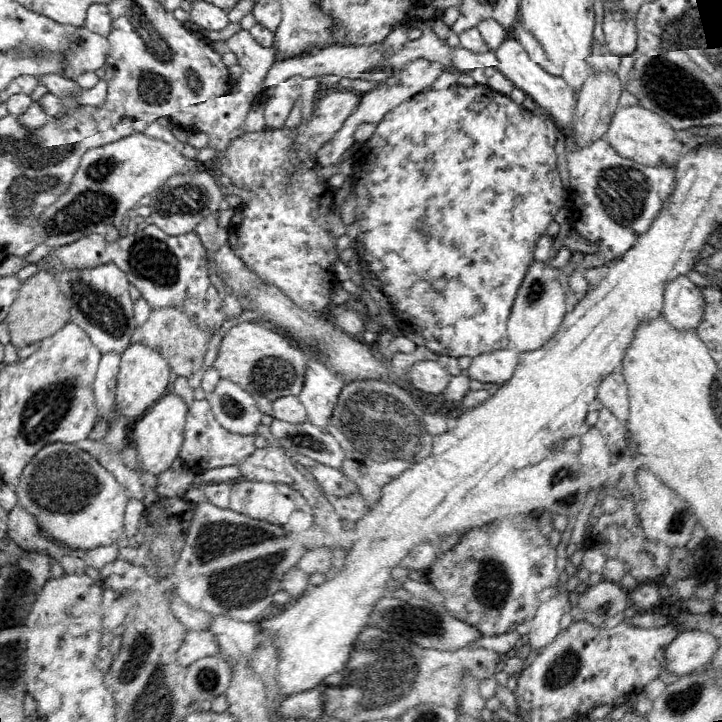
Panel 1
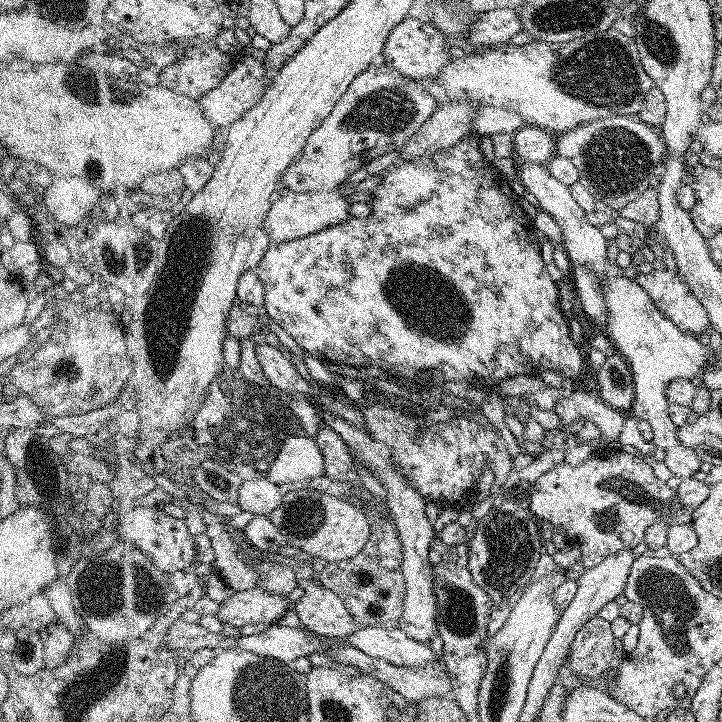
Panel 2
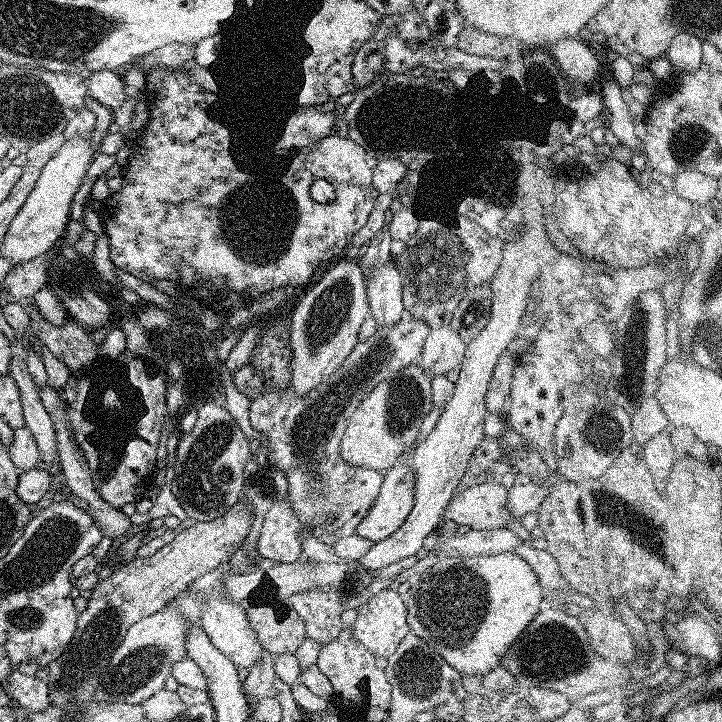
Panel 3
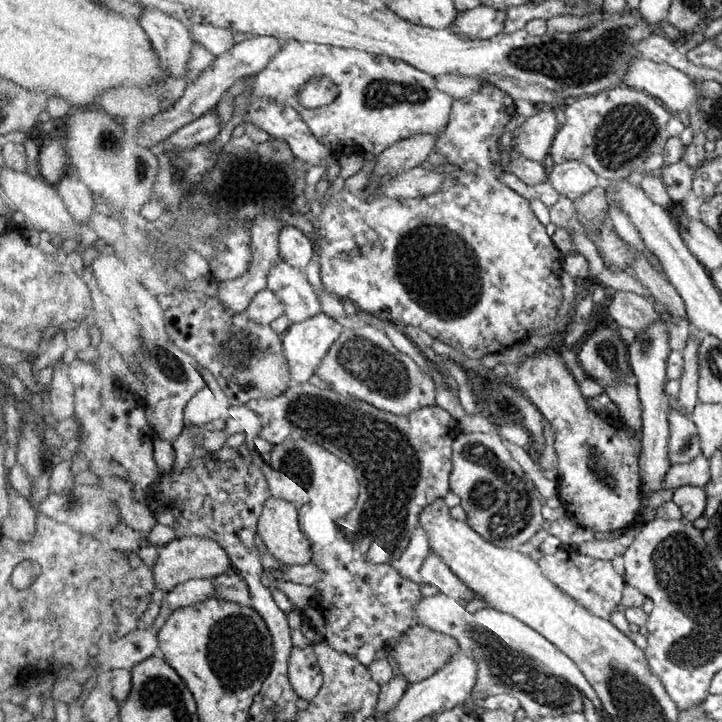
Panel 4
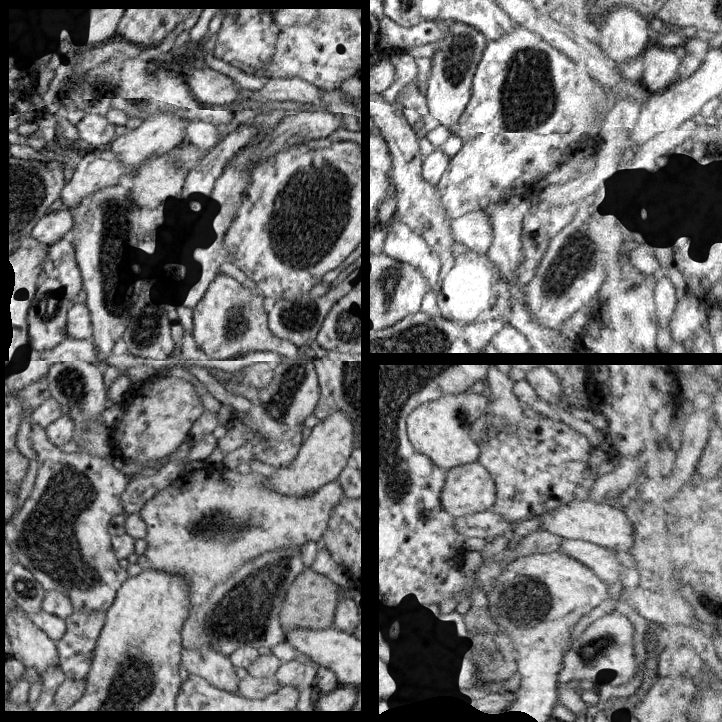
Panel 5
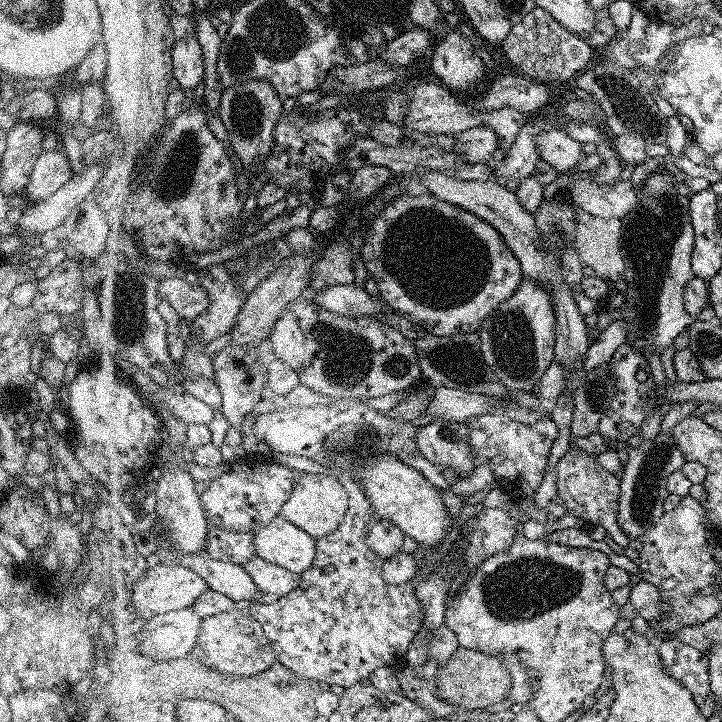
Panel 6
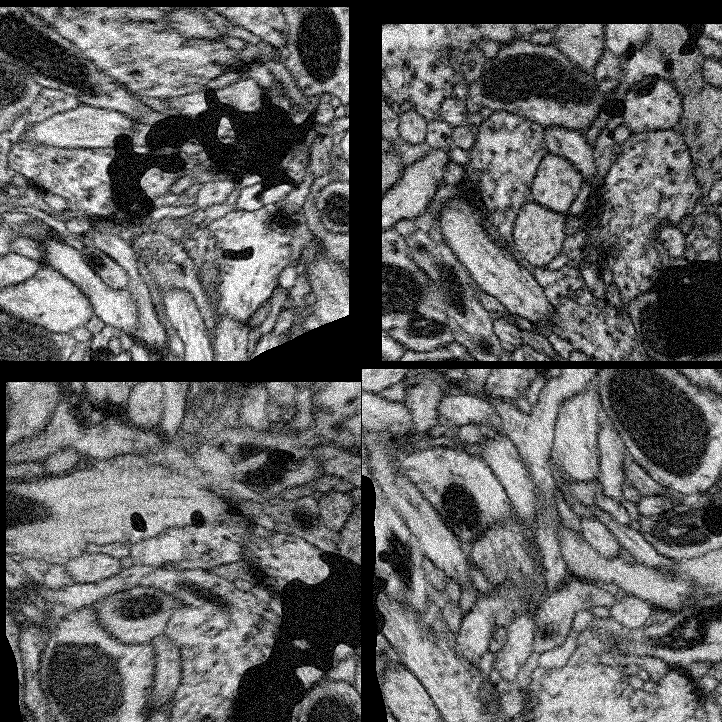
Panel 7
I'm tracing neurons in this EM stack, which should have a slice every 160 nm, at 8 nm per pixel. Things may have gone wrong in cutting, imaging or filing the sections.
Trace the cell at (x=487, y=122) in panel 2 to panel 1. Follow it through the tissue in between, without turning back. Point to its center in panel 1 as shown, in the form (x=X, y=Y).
(x=576, y=70)

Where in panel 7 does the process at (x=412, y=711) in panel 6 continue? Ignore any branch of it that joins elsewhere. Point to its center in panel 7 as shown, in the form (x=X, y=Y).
(x=703, y=244)

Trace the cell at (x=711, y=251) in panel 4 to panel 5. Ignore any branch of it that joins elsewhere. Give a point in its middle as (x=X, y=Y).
(x=101, y=168)

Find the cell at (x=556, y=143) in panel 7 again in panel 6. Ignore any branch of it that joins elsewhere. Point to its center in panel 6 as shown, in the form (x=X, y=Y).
(x=269, y=579)

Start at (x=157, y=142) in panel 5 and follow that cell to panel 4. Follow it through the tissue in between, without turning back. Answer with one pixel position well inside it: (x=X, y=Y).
(x=700, y=300)

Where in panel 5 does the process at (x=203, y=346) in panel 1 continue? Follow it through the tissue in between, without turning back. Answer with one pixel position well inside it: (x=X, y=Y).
(x=406, y=553)

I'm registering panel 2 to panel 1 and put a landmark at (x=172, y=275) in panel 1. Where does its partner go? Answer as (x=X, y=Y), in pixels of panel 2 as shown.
(x=433, y=584)

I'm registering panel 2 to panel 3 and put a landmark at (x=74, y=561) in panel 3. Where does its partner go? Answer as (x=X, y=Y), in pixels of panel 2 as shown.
(x=637, y=602)

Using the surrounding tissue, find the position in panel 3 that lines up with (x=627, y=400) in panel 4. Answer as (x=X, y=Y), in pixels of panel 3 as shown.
(x=73, y=360)

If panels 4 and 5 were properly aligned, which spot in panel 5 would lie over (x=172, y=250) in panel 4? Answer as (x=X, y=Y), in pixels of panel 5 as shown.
(x=565, y=161)

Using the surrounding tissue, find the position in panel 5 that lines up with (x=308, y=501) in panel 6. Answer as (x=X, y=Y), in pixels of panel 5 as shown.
(x=442, y=441)

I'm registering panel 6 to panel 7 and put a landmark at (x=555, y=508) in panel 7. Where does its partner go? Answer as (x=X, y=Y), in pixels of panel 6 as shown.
(x=515, y=101)

